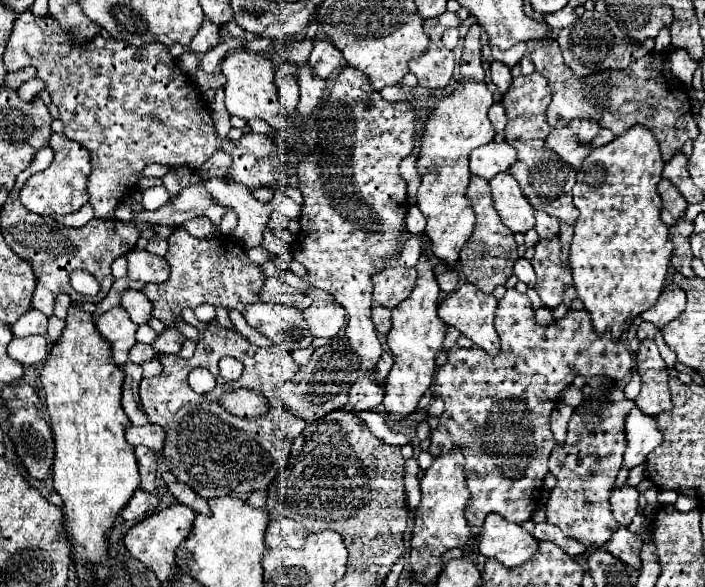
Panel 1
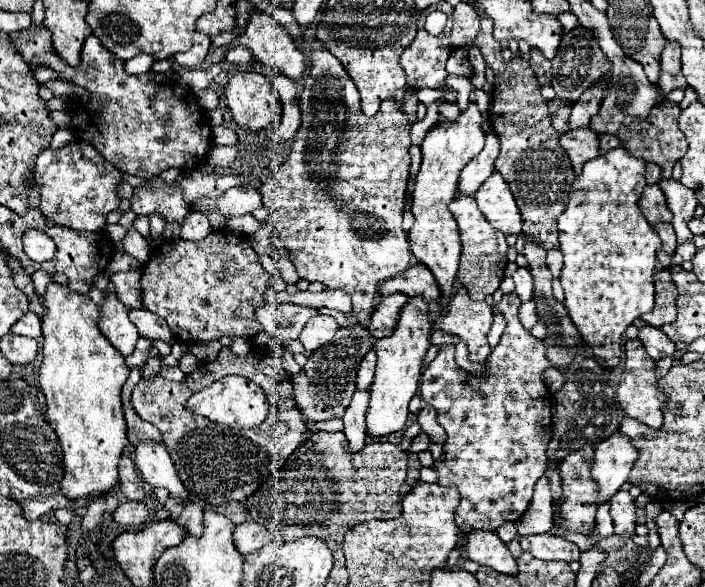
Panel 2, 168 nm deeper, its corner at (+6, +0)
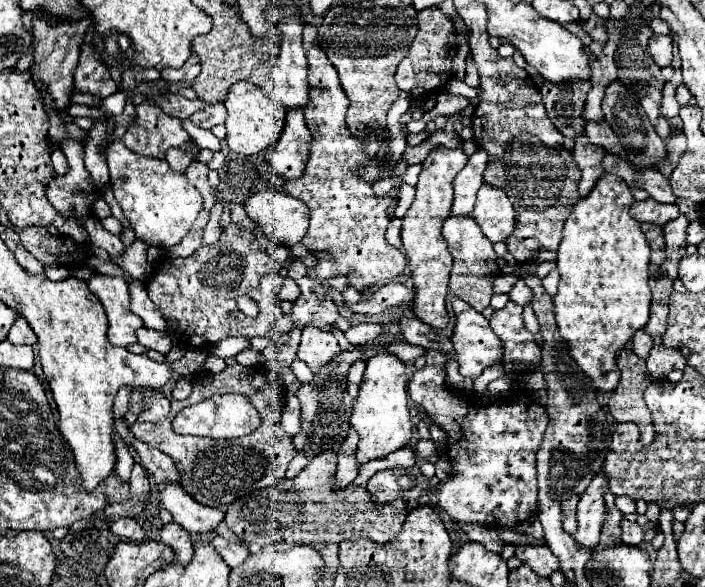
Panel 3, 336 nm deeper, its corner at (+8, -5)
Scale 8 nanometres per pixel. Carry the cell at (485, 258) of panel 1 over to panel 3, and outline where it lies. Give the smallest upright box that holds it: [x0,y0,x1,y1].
[442,216,498,312]

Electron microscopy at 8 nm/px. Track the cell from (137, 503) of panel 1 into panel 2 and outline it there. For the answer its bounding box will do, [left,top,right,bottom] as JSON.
[114,501,148,525]

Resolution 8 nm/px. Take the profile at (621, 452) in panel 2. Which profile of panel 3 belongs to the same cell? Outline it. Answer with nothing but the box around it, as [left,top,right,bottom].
[572,472,608,550]

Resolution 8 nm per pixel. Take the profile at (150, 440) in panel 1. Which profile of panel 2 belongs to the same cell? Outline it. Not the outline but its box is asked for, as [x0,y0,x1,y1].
[134,441,188,501]

